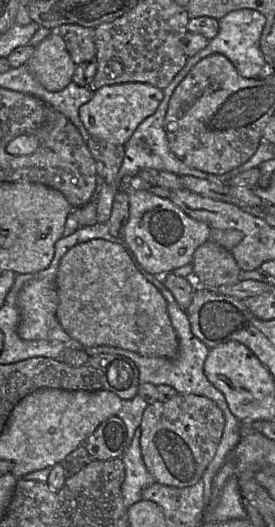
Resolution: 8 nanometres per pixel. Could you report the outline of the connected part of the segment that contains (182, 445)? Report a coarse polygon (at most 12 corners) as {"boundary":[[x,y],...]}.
{"boundary":[[178,393],[140,424],[155,482],[202,480],[220,443],[221,409]]}

